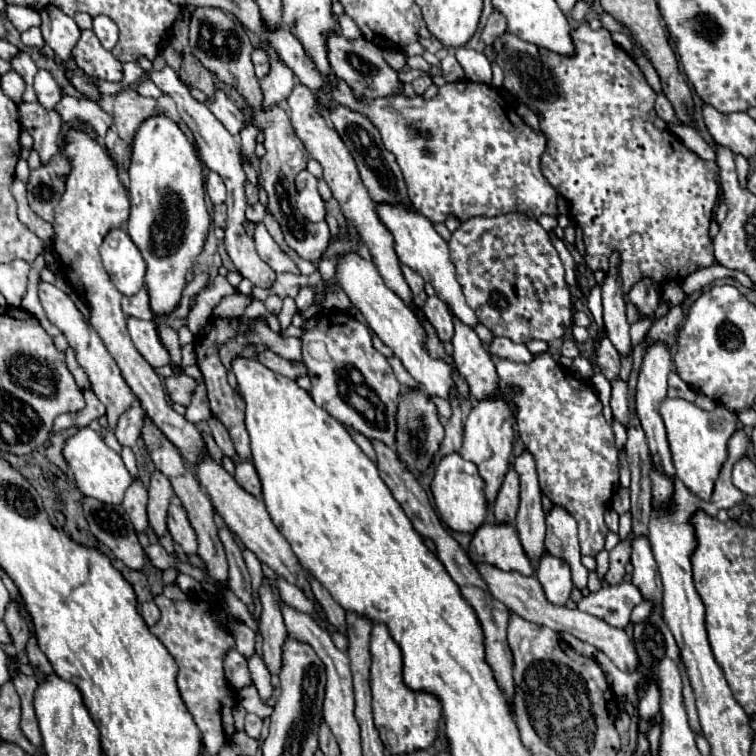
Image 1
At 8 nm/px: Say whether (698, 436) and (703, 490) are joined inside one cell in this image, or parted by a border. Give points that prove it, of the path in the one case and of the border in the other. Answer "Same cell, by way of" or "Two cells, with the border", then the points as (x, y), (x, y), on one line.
Same cell, by way of (699, 463)

